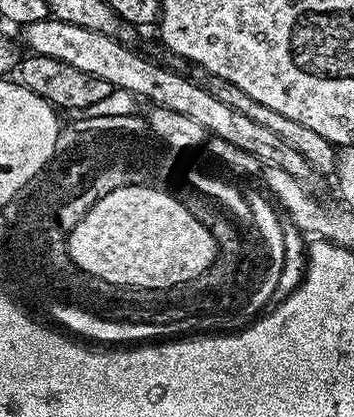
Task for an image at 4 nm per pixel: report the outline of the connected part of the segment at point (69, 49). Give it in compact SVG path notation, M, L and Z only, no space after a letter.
M50 16L37 24L22 27L21 34L23 34L24 42L22 45L24 47L27 45L26 49L32 54L53 56L53 60L65 60L65 64L73 64L73 68L81 68L81 72L89 72L89 76L101 76L101 80L109 80L109 84L116 90L127 90L135 95L136 99L142 101L144 98L151 106L169 108L169 112L181 112L181 116L189 116L189 120L201 124L201 128L211 138L229 140L229 144L233 144L233 148L242 148L245 152L249 152L249 156L257 156L257 160L265 160L265 164L273 164L277 168L282 168L299 182L306 183L307 177L312 177L313 171L311 165L305 160L305 156L301 156L301 152L297 152L297 148L285 144L285 140L281 140L281 136L277 136L277 132L273 132L271 128L265 128L265 124L257 124L257 120L245 116L245 112L241 112L229 104L224 104L222 100L217 100L217 96L213 96L213 92L204 88L202 81L195 79L194 82L193 79L186 78L185 75L178 74L177 71L170 70L169 67L162 66L161 63L154 62L153 59L131 50L135 48L130 45L113 40L101 32L89 32L89 28L77 28L77 24L65 24Z

